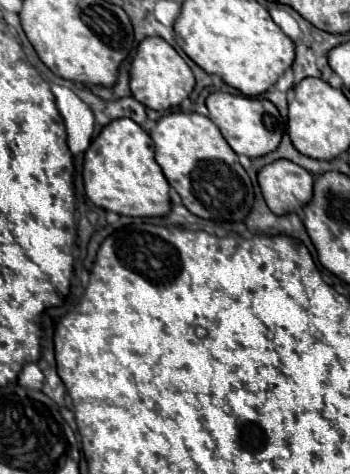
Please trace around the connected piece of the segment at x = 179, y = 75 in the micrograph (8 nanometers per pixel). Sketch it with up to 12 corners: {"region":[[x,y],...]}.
{"region":[[144,37],[130,91],[154,111],[176,107],[194,73],[162,37]]}

